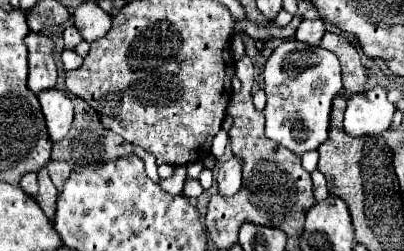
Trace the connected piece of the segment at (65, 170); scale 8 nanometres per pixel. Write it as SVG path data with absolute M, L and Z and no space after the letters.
M49 162L47 172L49 172L55 188L63 190L63 182L67 182L67 178L71 174L71 166L67 162Z

